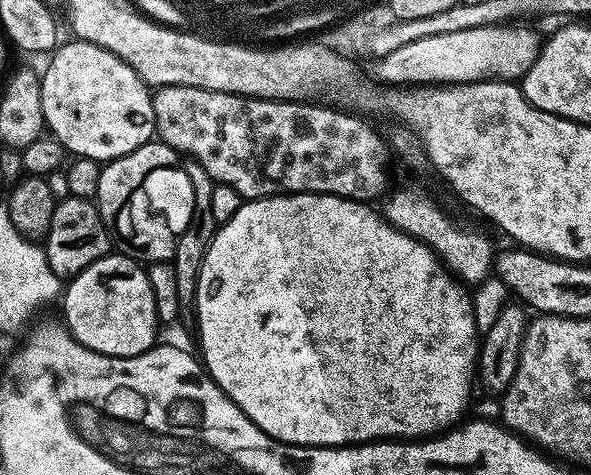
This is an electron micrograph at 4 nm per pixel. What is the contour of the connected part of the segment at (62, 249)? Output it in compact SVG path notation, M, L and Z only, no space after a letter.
M71 195L66 200L58 200L51 214L51 226L45 235L43 247L51 270L62 278L78 276L99 258L110 255L111 237L96 203Z

